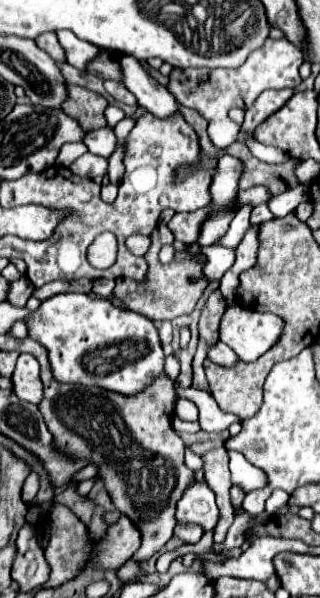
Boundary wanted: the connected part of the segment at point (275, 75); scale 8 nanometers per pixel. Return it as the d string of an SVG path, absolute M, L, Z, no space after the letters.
M267 40L259 50L251 52L247 62L235 70L179 70L175 68L169 76L169 92L187 108L195 108L209 122L209 138L217 148L227 148L237 141L240 126L229 120L229 108L247 110L249 104L267 88L295 88L301 82L299 66L303 56L289 40Z

